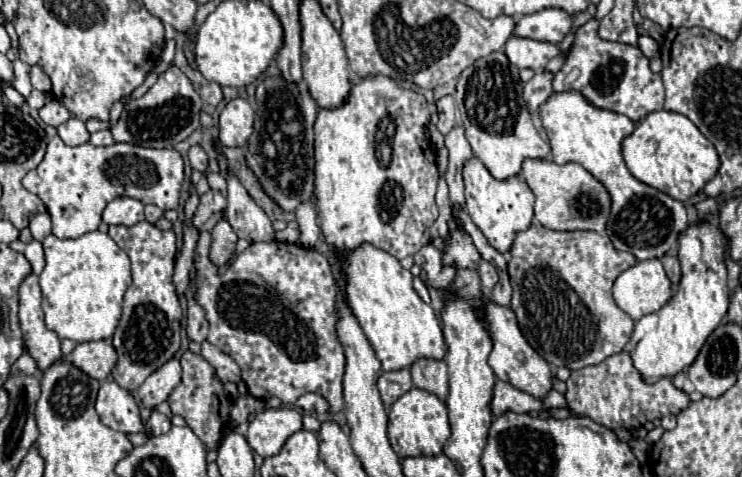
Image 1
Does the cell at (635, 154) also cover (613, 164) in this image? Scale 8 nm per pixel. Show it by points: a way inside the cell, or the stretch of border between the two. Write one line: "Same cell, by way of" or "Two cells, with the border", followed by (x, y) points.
Two cells, with the border (636, 123), (635, 131), (623, 140), (623, 158), (629, 172), (639, 182), (665, 192), (671, 198), (680, 200), (683, 203)

